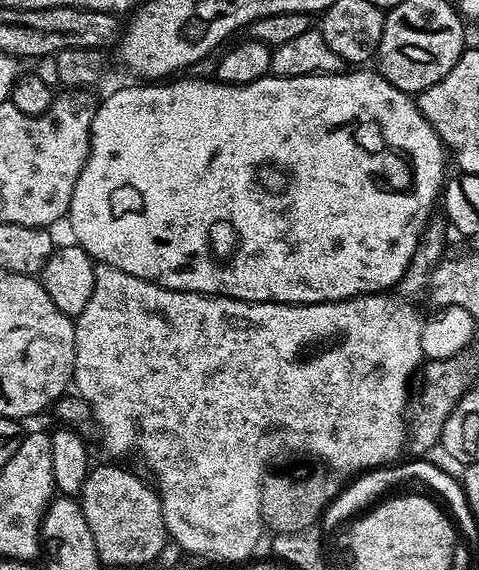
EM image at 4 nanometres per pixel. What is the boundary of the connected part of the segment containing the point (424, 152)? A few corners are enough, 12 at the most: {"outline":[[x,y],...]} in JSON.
{"outline":[[370,69],[102,98],[76,246],[172,291],[396,288],[447,148]]}

